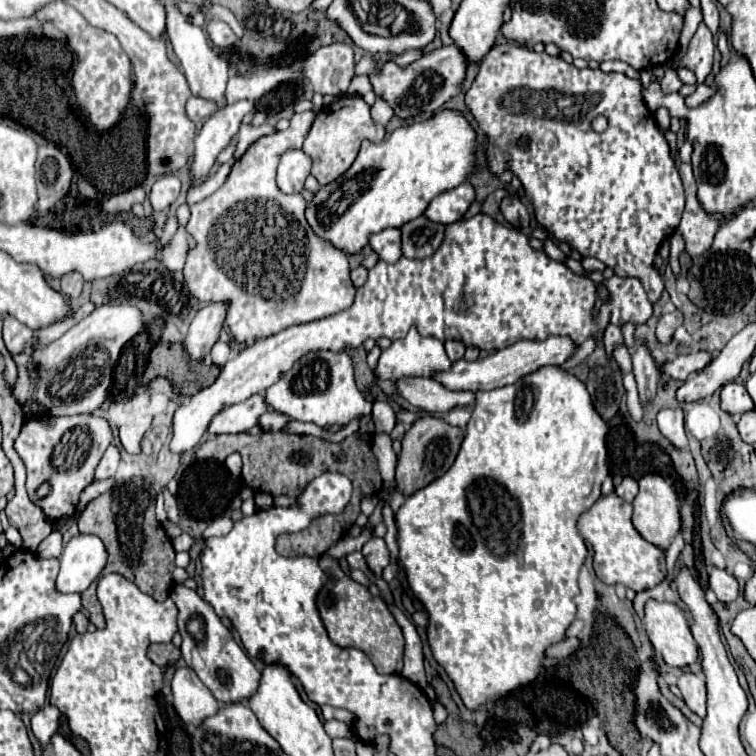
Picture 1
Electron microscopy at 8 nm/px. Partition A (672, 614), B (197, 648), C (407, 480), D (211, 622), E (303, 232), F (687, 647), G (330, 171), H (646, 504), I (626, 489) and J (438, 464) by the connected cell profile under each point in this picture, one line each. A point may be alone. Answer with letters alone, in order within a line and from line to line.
A F
B D
C J
E
G
H
I

